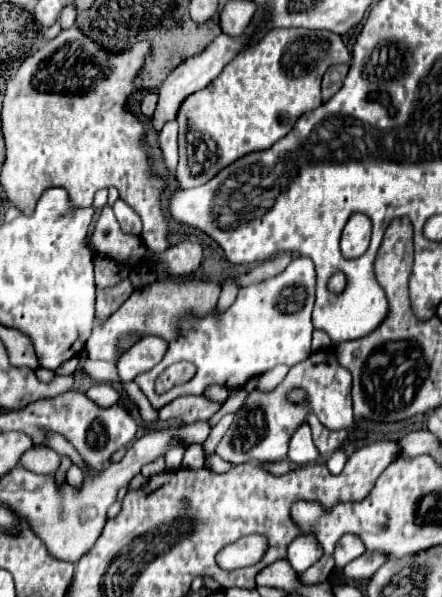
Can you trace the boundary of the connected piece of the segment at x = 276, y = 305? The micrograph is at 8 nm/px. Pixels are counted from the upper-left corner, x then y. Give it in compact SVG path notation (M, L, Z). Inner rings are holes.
M297 256L281 274L259 284L241 286L235 302L223 314L217 314L217 308L213 308L211 314L205 316L189 314L179 322L177 338L167 342L167 352L163 360L135 378L137 386L143 390L151 406L159 410L179 396L203 394L209 384L219 384L235 390L245 386L251 378L275 368L277 364L285 364L291 368L303 362L311 352L311 310L315 302L315 286L313 262L305 256ZM181 360L193 362L197 366L195 378L187 384L175 386L167 394L155 394L157 376L167 366Z

